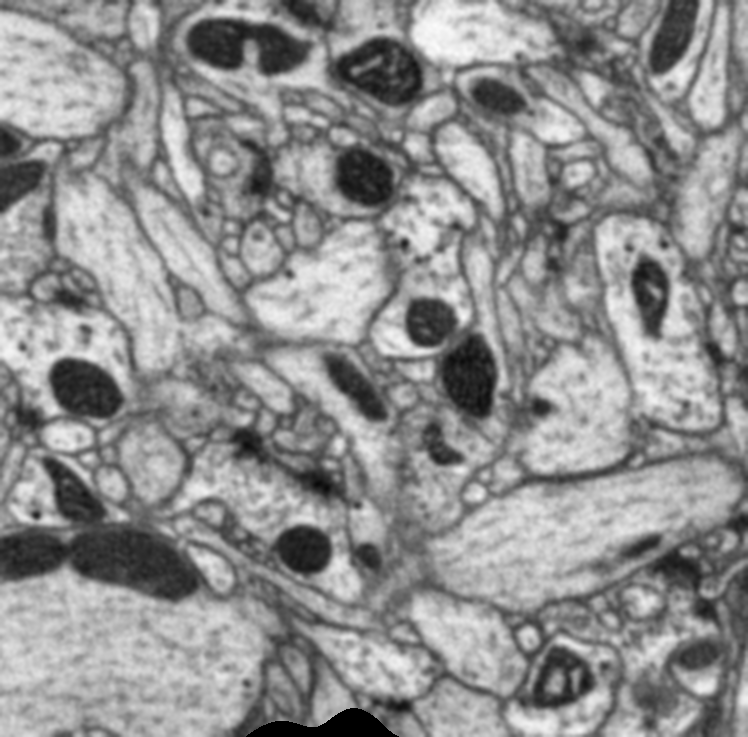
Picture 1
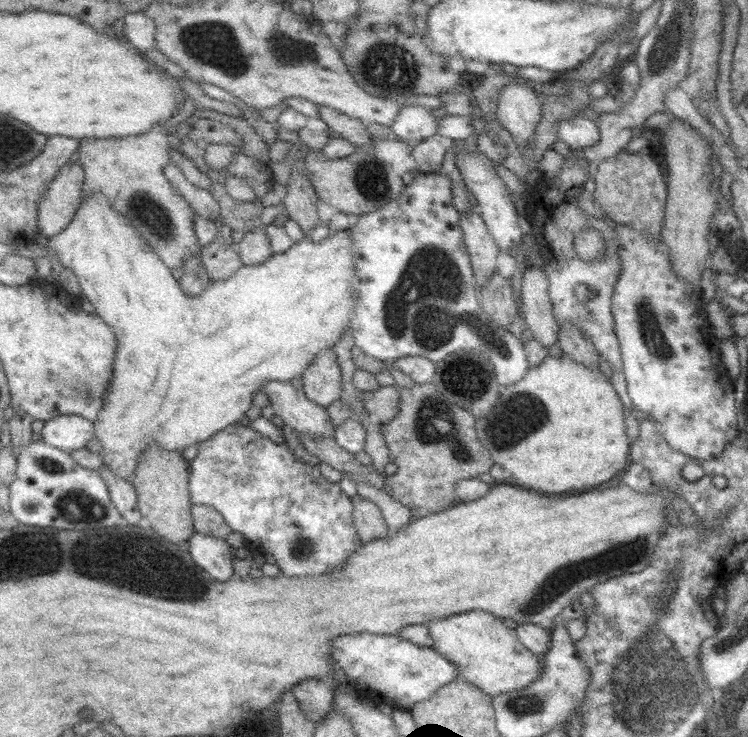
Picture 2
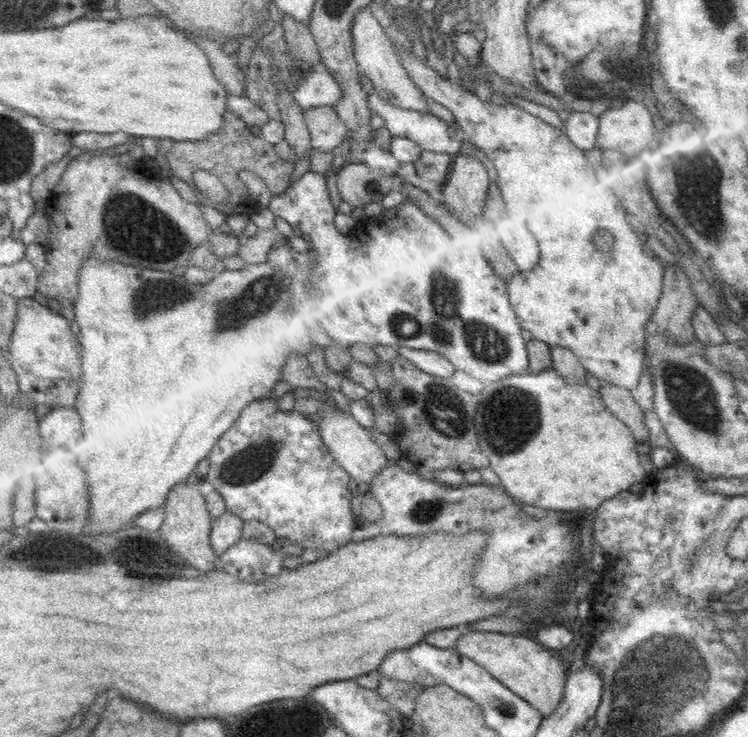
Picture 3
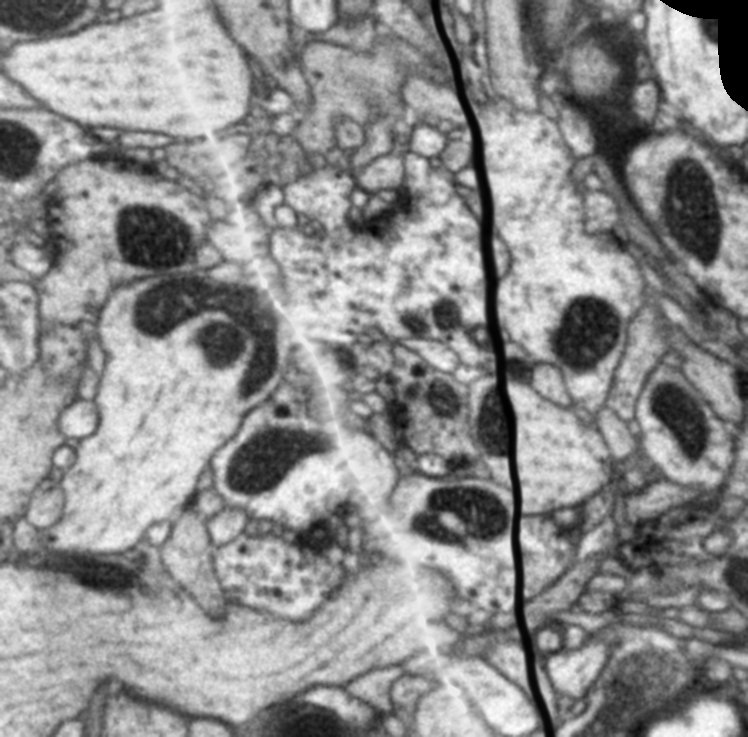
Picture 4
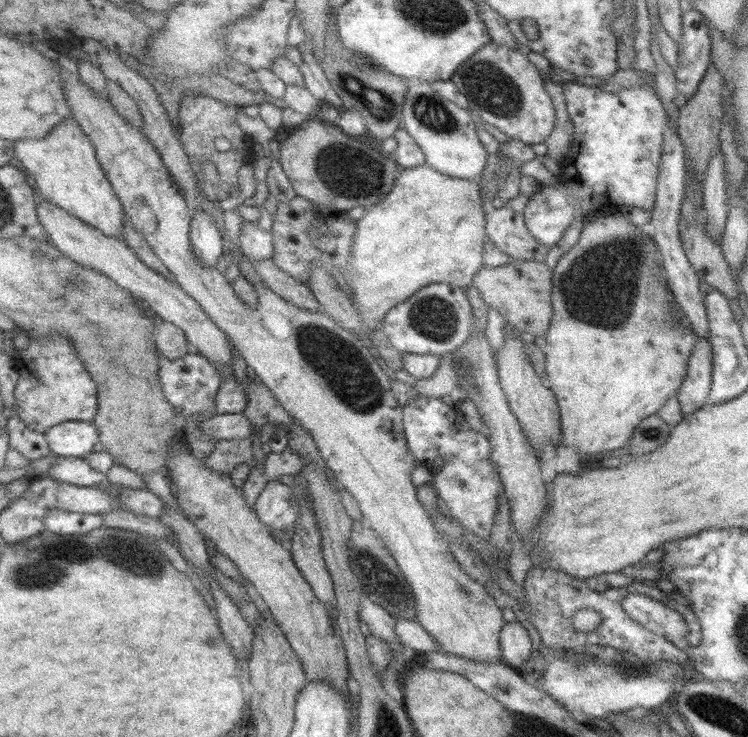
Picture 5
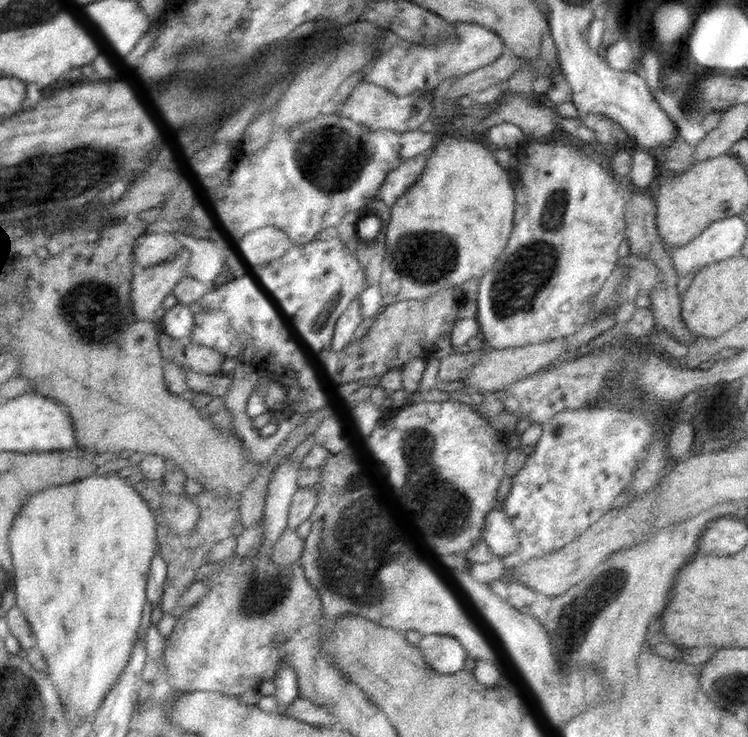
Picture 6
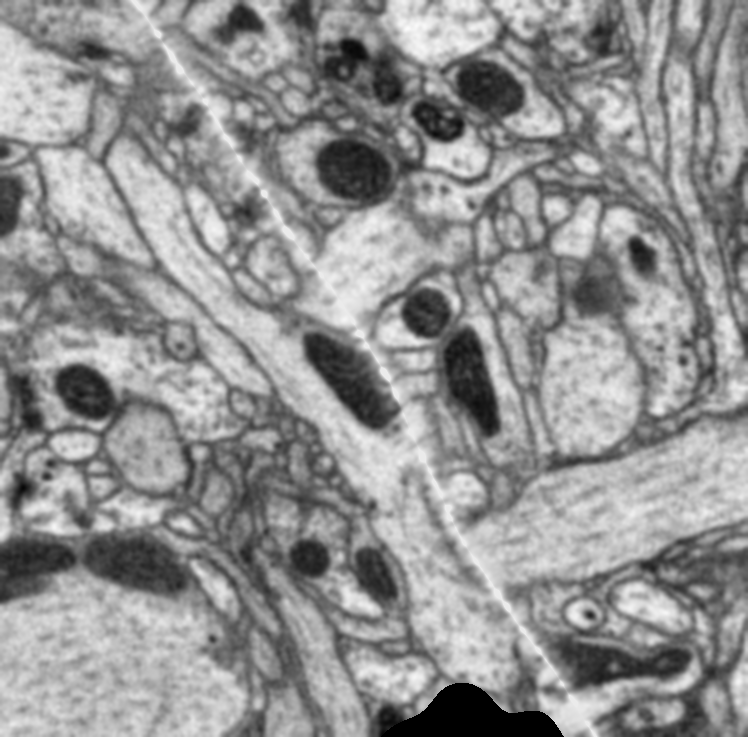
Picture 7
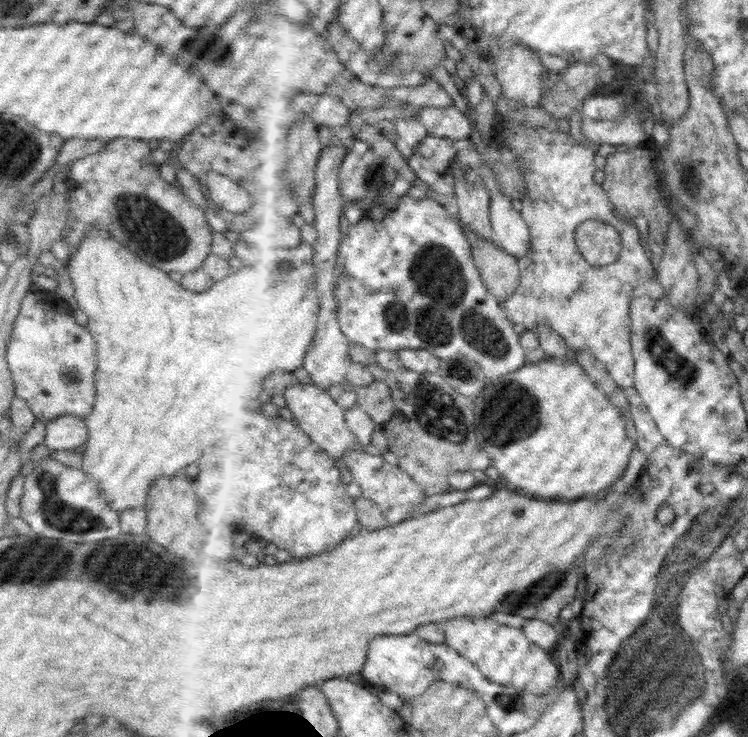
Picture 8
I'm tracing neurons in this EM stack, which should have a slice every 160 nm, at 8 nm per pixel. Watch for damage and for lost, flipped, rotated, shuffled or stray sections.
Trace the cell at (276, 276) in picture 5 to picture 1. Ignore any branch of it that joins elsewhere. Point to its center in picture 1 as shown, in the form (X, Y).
(262, 253)

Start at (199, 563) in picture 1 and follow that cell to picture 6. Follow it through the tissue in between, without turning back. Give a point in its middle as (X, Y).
(498, 532)

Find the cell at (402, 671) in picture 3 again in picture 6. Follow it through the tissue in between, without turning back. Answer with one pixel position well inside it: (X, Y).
(724, 238)

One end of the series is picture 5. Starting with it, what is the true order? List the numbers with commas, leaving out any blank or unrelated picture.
5, 7, 1, 2, 8, 3, 4, 6

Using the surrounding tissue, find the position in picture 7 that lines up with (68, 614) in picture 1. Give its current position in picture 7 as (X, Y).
(72, 620)

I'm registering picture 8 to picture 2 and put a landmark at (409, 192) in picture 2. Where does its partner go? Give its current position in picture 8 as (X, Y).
(410, 186)

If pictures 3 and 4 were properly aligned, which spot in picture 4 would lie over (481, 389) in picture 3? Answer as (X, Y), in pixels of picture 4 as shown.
(485, 383)

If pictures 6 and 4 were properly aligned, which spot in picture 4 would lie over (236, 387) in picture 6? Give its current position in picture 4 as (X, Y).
(356, 204)

